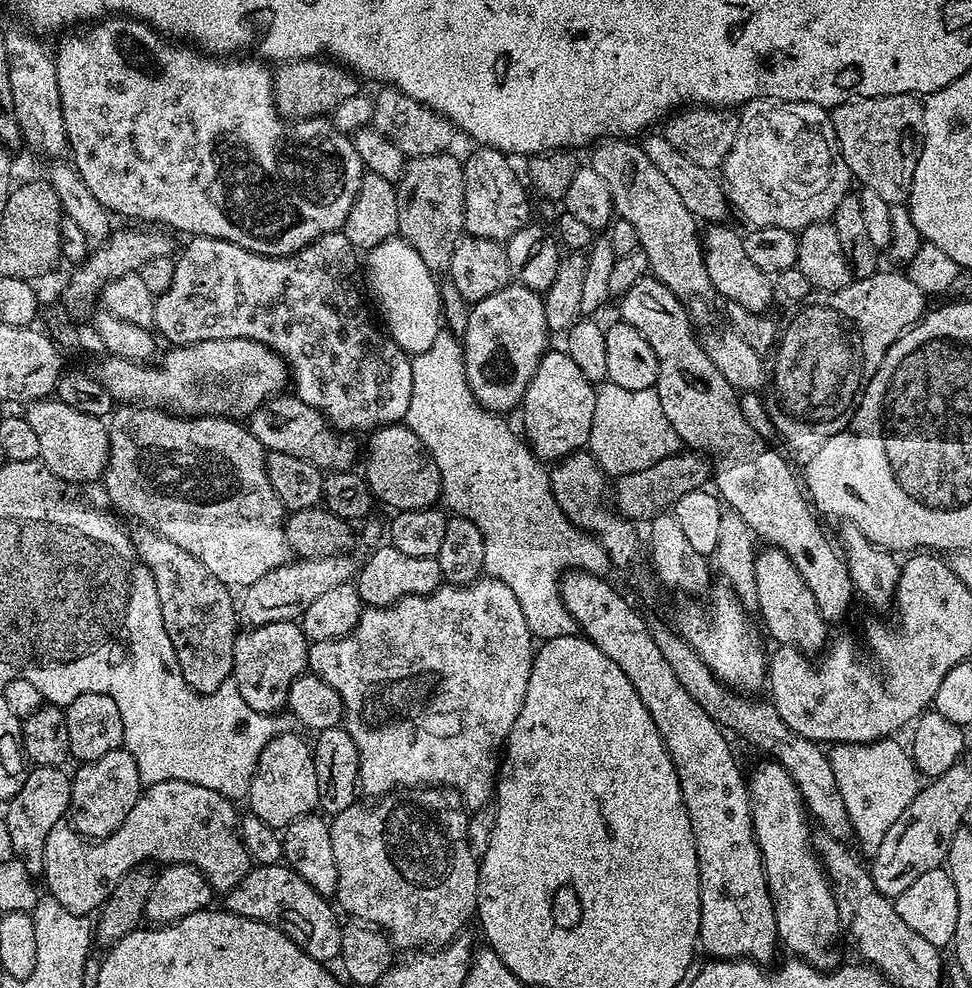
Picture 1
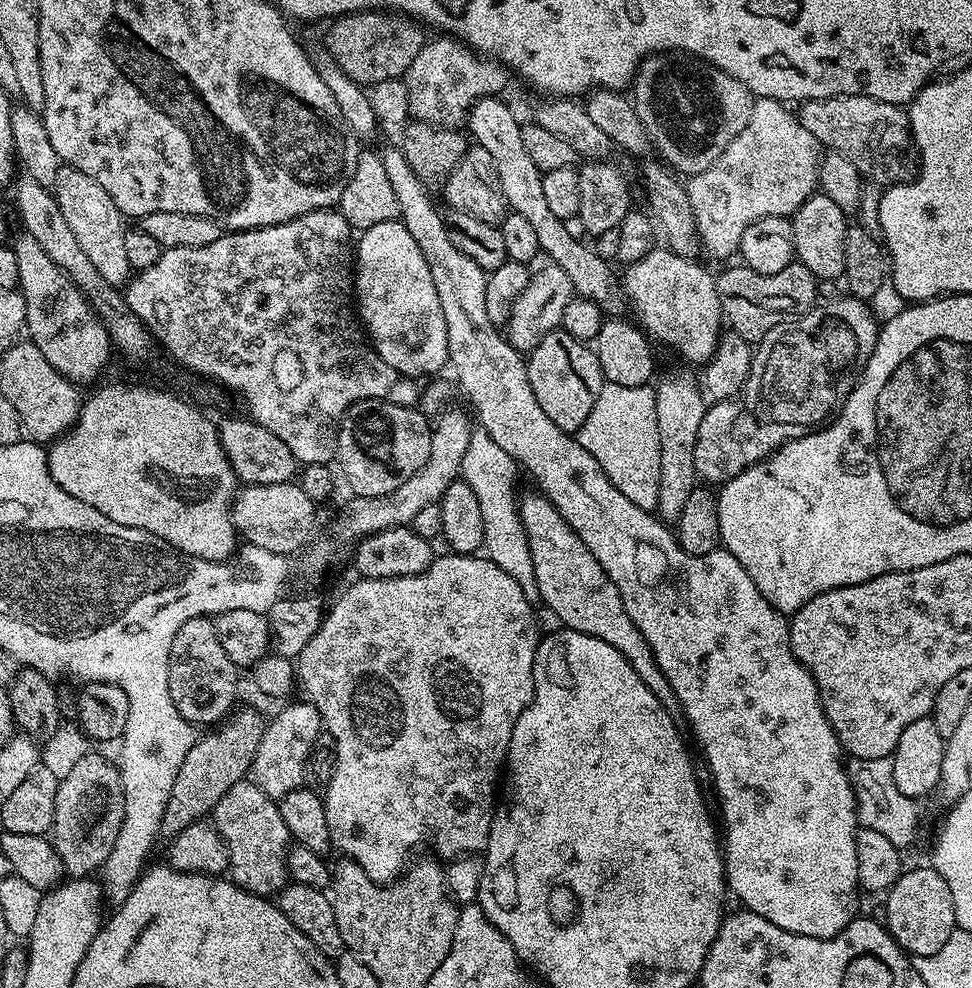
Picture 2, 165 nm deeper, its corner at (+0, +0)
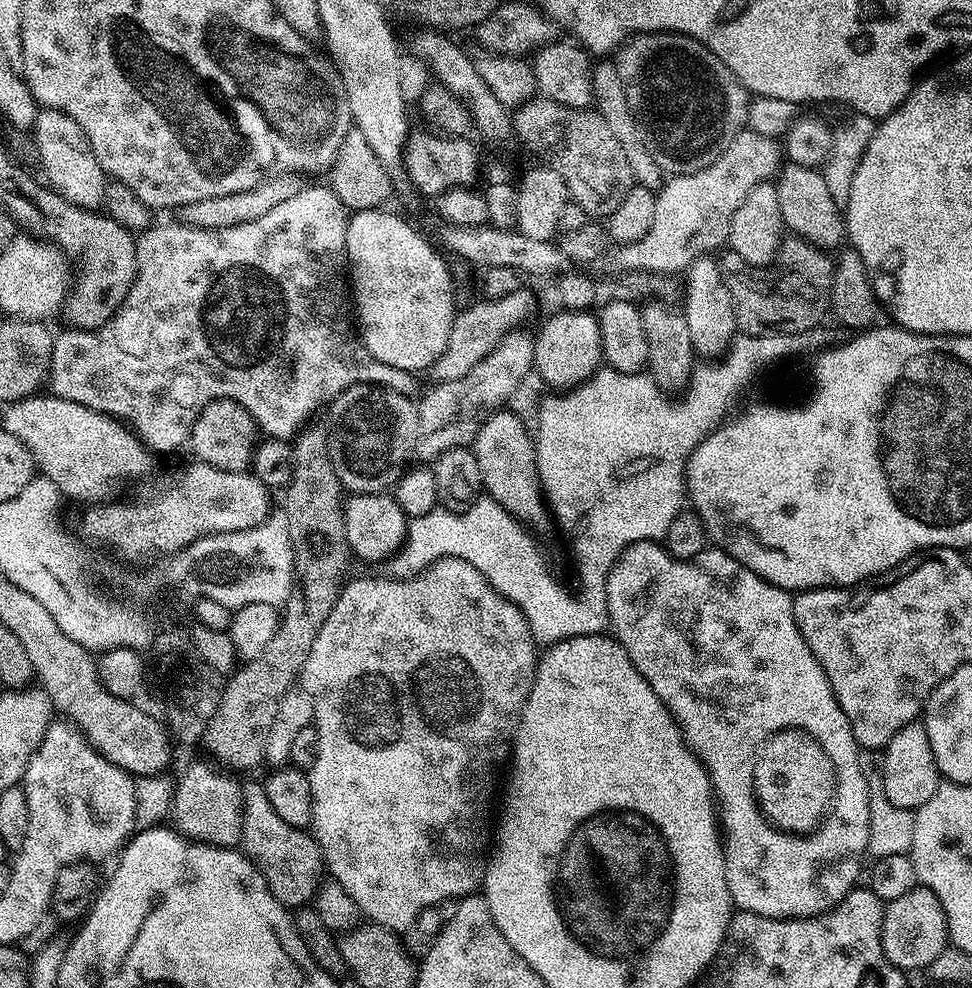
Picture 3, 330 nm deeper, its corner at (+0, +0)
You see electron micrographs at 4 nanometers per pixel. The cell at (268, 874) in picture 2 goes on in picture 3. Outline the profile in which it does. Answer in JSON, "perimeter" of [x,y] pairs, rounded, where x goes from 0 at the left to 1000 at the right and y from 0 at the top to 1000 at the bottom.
{"perimeter":[[[266,788],[259,789],[256,794],[252,793],[249,797],[249,848],[247,853],[251,865],[266,879],[267,884],[274,889],[276,900],[293,919],[308,921],[324,912],[325,904],[329,901],[331,888],[335,883],[333,865],[329,863],[325,847],[320,841],[303,838],[298,836],[298,832],[290,832],[290,828],[286,828],[282,816],[278,816],[278,808],[274,808],[274,800]]]}

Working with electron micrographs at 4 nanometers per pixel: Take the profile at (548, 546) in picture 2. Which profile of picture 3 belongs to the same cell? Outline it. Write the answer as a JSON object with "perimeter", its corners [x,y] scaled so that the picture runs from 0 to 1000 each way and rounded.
{"perimeter":[[[507,415],[496,427],[492,439],[485,447],[485,455],[488,464],[492,464],[492,480],[496,480],[496,494],[501,505],[512,508],[516,516],[521,516],[530,526],[542,532],[544,535],[560,534],[566,530],[566,519],[560,505],[560,493],[556,491],[556,481],[551,471],[551,451],[548,438],[539,430],[535,421],[530,421],[524,415]]]}

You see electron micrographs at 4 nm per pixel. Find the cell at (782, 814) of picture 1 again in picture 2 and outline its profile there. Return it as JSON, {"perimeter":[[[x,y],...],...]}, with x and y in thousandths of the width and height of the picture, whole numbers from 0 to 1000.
{"perimeter":[[[410,149],[399,150],[394,151],[393,157],[397,168],[397,177],[401,180],[401,188],[405,188],[405,196],[409,199],[410,224],[420,235],[420,239],[426,241],[428,253],[434,257],[436,262],[436,270],[442,273],[442,281],[447,281],[447,294],[451,298],[451,306],[455,309],[455,322],[459,322],[461,368],[463,373],[465,372],[466,379],[469,380],[468,388],[471,393],[471,388],[473,388],[478,403],[486,408],[485,416],[488,421],[488,416],[490,416],[489,424],[492,429],[492,424],[494,424],[493,432],[501,441],[508,443],[508,447],[512,451],[516,451],[516,455],[521,455],[521,460],[525,460],[525,464],[530,466],[538,477],[540,474],[551,485],[550,493],[572,513],[574,520],[578,520],[578,524],[582,524],[586,536],[591,536],[591,540],[595,540],[595,545],[599,545],[599,549],[603,549],[603,557],[607,557],[607,561],[611,561],[611,565],[615,565],[615,569],[619,573],[619,577],[623,577],[628,589],[632,589],[632,593],[636,593],[636,601],[640,601],[640,613],[644,613],[644,621],[648,621],[648,630],[652,630],[652,634],[656,634],[660,646],[665,646],[681,682],[685,682],[685,690],[689,690],[689,694],[693,698],[699,720],[704,720],[704,725],[708,728],[709,735],[712,736],[712,745],[716,748],[716,753],[720,756],[725,771],[728,772],[729,783],[733,784],[733,798],[737,801],[738,808],[741,809],[739,830],[743,835],[745,885],[752,906],[754,903],[765,914],[762,916],[769,922],[788,929],[788,933],[796,933],[796,937],[805,937],[805,941],[813,941],[813,945],[825,945],[829,949],[846,949],[847,951],[858,949],[858,945],[870,941],[870,937],[874,937],[874,933],[881,930],[886,922],[887,900],[883,893],[883,860],[881,859],[881,839],[883,837],[881,805],[877,799],[877,790],[872,788],[869,762],[846,719],[840,691],[829,678],[829,674],[820,670],[818,662],[815,661],[813,642],[811,641],[812,629],[809,627],[808,620],[801,619],[799,615],[792,613],[792,609],[788,609],[788,605],[784,605],[780,593],[776,593],[776,585],[772,585],[772,581],[767,581],[767,577],[763,577],[763,569],[759,569],[759,565],[755,561],[751,561],[744,553],[725,563],[711,563],[703,559],[692,535],[680,526],[678,521],[672,520],[666,514],[652,512],[652,508],[648,508],[648,504],[644,504],[644,500],[640,500],[640,496],[636,496],[636,492],[632,492],[632,488],[628,488],[628,484],[615,472],[615,468],[597,450],[596,444],[592,440],[580,437],[574,431],[570,431],[570,427],[566,427],[565,421],[558,416],[558,411],[553,411],[553,403],[549,403],[549,395],[545,395],[542,363],[528,348],[523,347],[516,339],[515,333],[506,328],[500,318],[500,285],[503,276],[498,275],[484,261],[479,261],[479,257],[475,257],[475,253],[470,253],[467,245],[463,245],[461,228],[455,215],[453,219],[448,204],[444,203],[445,195],[426,176],[426,172],[422,172],[422,164],[418,164],[415,153]]]}

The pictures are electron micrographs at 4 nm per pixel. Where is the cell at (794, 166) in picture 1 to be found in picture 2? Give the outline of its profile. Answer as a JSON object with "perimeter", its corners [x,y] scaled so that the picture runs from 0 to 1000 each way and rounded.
{"perimeter":[[[779,100],[772,111],[772,119],[767,128],[743,152],[743,156],[726,172],[722,172],[717,178],[707,183],[710,213],[716,226],[716,235],[720,239],[720,249],[725,256],[745,263],[748,259],[756,260],[761,254],[763,237],[767,229],[772,229],[778,223],[789,219],[817,218],[842,190],[840,173],[844,171],[845,147],[840,145],[837,136],[825,128],[822,116],[815,113],[814,108],[808,107],[801,101]]]}

